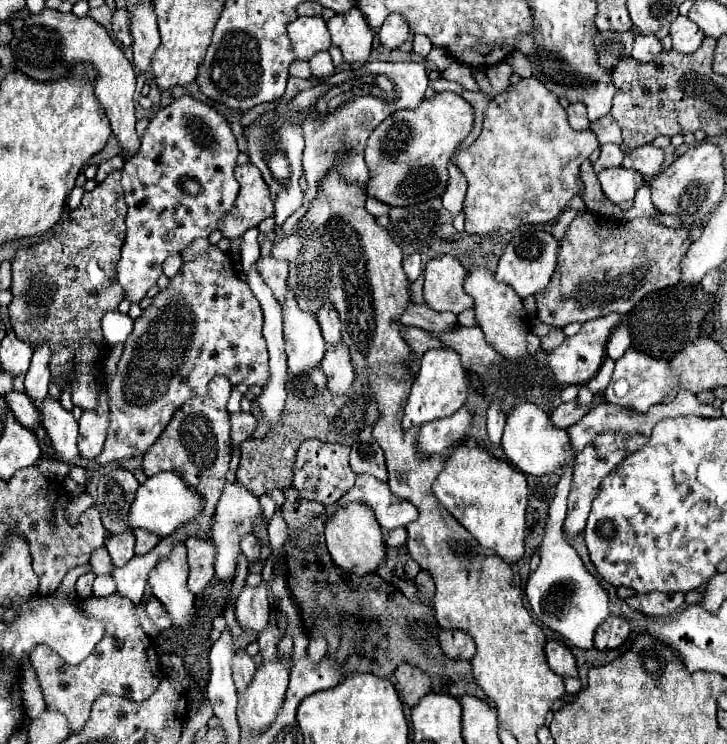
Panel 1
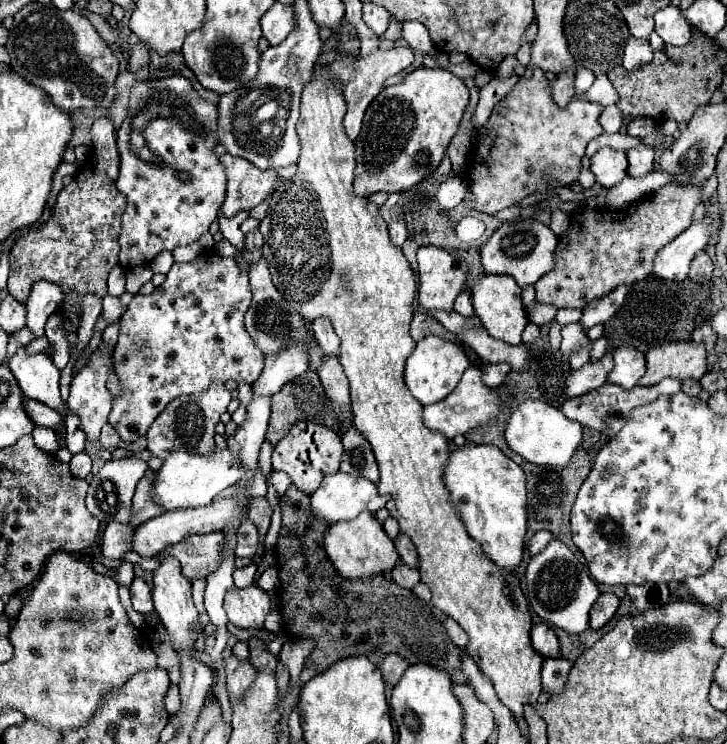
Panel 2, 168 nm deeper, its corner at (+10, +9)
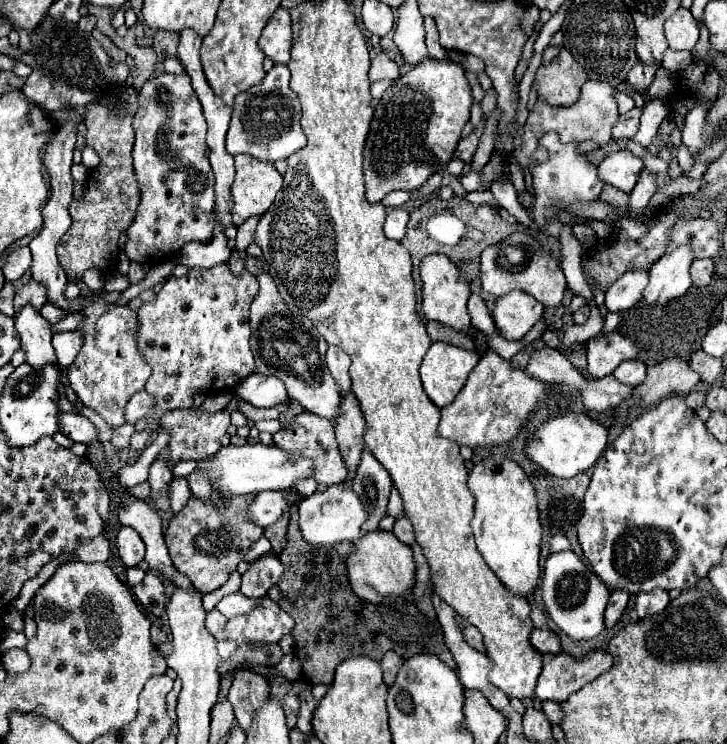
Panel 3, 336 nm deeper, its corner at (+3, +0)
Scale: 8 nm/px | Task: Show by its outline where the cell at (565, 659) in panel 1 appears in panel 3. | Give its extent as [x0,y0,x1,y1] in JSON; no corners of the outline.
[530,628,560,654]

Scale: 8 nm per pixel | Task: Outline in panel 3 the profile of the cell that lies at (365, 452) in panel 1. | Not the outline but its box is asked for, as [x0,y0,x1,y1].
[352,450,392,532]

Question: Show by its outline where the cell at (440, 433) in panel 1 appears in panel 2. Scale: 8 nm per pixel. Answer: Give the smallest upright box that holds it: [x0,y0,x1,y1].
[423,367,501,439]

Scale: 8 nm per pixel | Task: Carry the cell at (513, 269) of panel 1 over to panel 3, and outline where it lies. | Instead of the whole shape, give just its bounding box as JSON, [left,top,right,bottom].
[480,232,566,308]

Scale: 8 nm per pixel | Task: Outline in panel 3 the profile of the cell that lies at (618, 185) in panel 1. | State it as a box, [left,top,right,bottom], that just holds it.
[598,150,644,194]

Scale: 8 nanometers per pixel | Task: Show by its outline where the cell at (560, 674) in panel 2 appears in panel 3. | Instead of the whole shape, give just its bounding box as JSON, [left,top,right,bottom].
[536,650,612,702]

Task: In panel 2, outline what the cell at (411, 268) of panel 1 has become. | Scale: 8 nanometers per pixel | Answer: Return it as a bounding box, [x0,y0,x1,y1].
[387,219,407,247]

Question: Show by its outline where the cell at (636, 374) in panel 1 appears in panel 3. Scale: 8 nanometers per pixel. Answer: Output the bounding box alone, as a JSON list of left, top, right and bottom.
[614,360,646,386]

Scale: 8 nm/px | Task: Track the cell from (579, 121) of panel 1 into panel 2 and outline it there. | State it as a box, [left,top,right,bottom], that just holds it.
[551,69,575,107]

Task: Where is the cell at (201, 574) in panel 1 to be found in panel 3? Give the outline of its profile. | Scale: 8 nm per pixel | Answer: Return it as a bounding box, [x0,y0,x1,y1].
[166,494,262,594]

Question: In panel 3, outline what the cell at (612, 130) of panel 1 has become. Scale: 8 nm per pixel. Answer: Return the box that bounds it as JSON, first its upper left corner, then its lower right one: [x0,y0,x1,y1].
[612,108,642,138]

